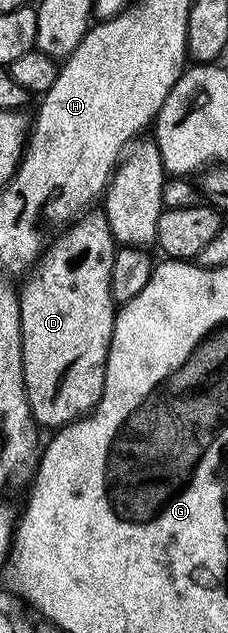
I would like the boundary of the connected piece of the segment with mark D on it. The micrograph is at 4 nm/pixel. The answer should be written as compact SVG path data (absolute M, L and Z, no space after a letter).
M86 211L50 240L41 260L24 278L25 286L20 286L25 390L33 420L38 426L45 428L46 425L49 431L56 431L85 416L96 407L103 395L105 360L109 354L115 316L115 302L111 295L111 263L118 248L104 212Z

